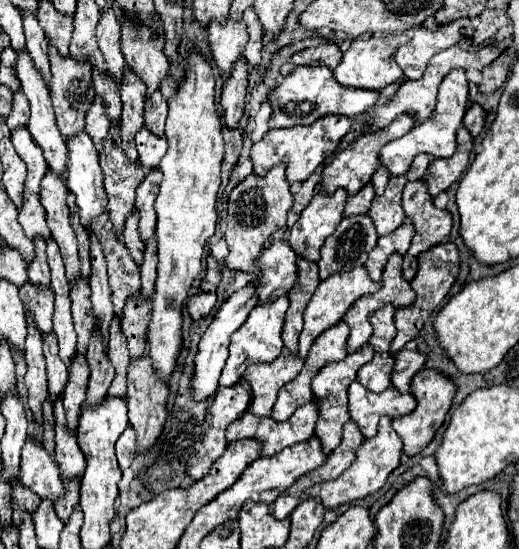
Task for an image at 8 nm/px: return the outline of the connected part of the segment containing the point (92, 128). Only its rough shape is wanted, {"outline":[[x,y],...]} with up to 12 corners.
{"outline":[[102,98],[86,112],[86,132],[102,152],[110,120]]}

